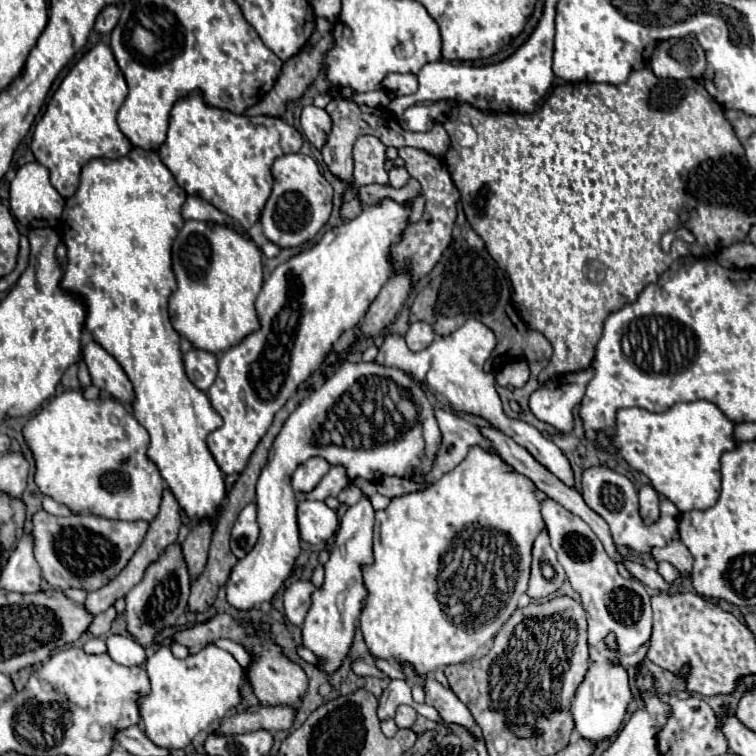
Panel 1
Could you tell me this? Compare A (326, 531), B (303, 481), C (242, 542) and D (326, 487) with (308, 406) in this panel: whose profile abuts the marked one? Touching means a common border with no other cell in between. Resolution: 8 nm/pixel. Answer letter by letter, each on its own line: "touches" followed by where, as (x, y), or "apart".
A: touches (297, 523)
B: touches (304, 462)
C: touches (258, 532)
D: touches (344, 469)

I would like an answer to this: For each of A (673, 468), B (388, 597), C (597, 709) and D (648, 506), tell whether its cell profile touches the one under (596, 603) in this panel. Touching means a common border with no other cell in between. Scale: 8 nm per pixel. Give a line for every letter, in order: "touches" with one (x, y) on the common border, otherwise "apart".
A: apart
B: touches (541, 513)
C: touches (608, 659)
D: apart

